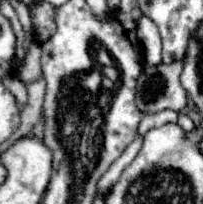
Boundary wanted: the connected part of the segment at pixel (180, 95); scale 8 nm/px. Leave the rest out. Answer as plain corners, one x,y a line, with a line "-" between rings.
183,63
145,67
137,81
137,107
143,113
157,113
163,109
181,111
187,105
187,93
179,83

